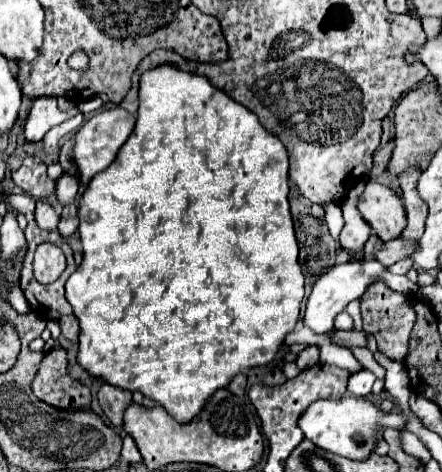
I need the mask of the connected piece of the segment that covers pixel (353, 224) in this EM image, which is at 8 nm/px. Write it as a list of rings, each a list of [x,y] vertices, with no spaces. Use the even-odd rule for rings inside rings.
[[[362,182],[356,184],[348,192],[348,196],[344,198],[344,202],[342,202],[342,212],[344,212],[346,226],[342,228],[340,238],[338,238],[338,242],[340,242],[342,248],[350,248],[350,250],[358,250],[358,252],[362,250],[364,242],[370,236],[370,228],[368,228],[368,224],[364,222],[364,218],[360,216],[358,208],[356,208],[360,192],[362,192]]]

